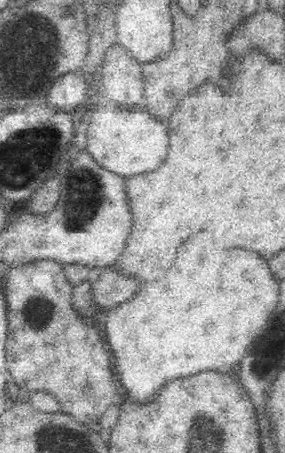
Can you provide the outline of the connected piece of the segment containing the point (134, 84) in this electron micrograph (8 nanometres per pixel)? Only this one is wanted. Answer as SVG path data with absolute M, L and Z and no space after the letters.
M118 43L108 48L100 65L100 98L110 99L125 107L141 105L144 85L140 65Z

